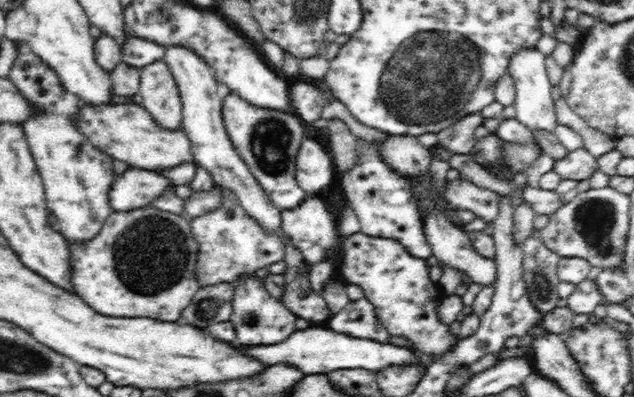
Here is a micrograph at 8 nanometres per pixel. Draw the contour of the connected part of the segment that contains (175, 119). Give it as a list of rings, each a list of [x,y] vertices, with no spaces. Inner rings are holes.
[[[165,60],[140,69],[141,106],[151,113],[163,130],[182,128],[182,100],[179,89]]]

